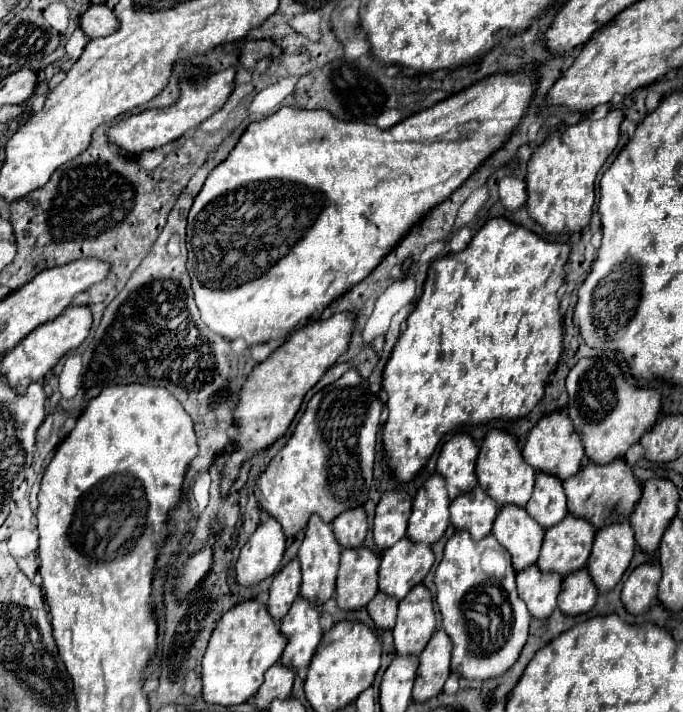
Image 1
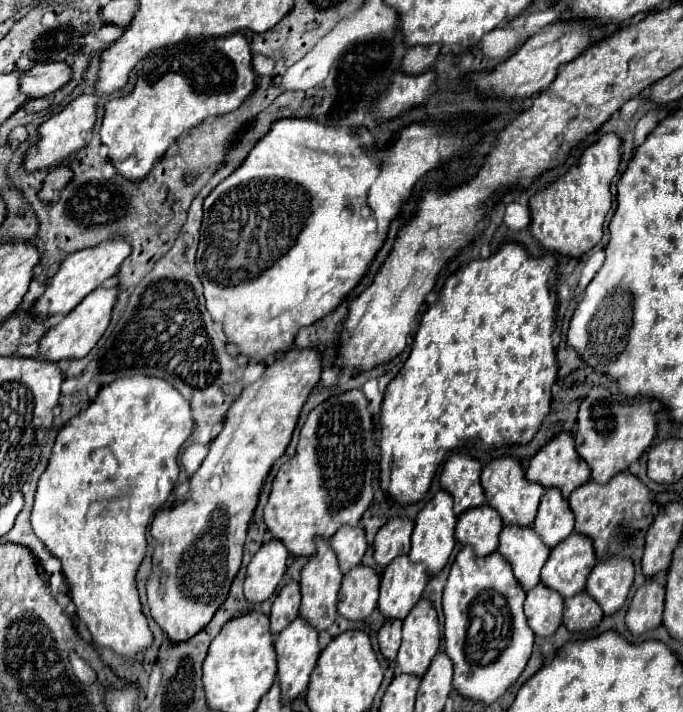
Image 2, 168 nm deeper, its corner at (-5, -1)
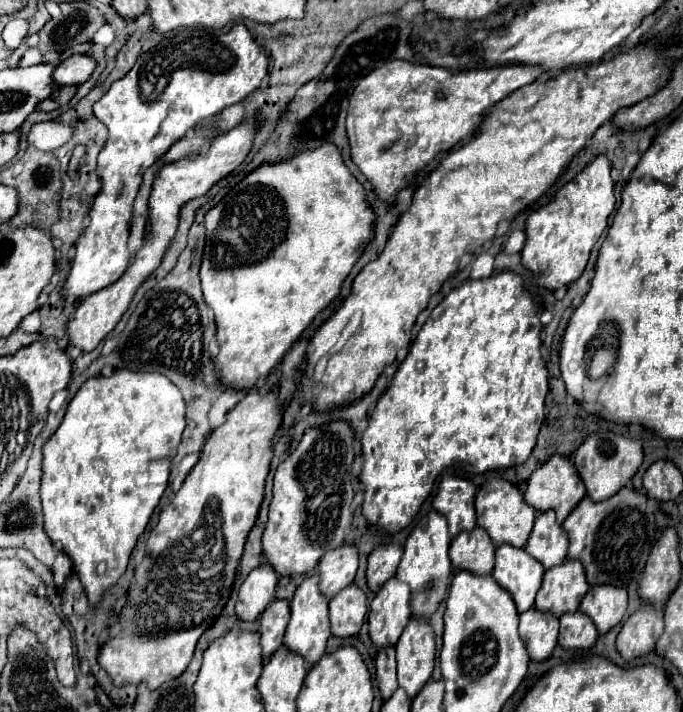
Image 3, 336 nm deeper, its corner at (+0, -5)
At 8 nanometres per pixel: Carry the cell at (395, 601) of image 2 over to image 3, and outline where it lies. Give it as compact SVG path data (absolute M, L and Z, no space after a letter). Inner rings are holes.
M397 576L389 578L371 600L369 636L377 648L395 644L411 616L411 588Z

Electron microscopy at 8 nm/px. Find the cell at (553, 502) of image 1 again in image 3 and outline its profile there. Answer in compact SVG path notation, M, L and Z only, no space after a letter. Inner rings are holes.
M553 510L539 512L525 550L533 558L537 558L545 568L551 568L567 558L567 546L569 546L567 532L557 522L555 512Z

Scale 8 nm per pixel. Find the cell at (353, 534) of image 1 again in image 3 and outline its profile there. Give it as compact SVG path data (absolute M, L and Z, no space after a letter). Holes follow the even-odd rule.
M343 544L323 554L317 568L321 576L321 584L319 584L321 592L333 598L341 588L353 582L357 566L359 566L359 552L353 544Z

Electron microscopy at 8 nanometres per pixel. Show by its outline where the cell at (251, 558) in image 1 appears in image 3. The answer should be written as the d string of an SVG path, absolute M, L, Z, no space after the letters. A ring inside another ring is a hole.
M269 562L251 570L251 574L245 578L245 582L239 588L237 616L241 620L255 620L273 600L277 582L279 574Z

